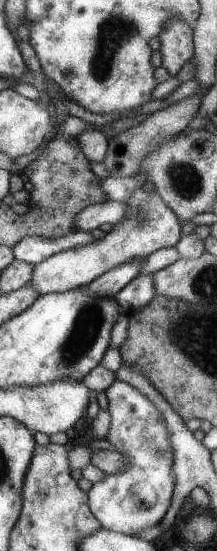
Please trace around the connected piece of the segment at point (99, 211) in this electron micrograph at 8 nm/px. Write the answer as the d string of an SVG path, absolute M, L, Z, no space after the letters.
M107 200L105 203L95 203L83 207L73 219L71 225L76 232L92 232L95 228L108 228L115 223L121 223L127 215L127 202Z

